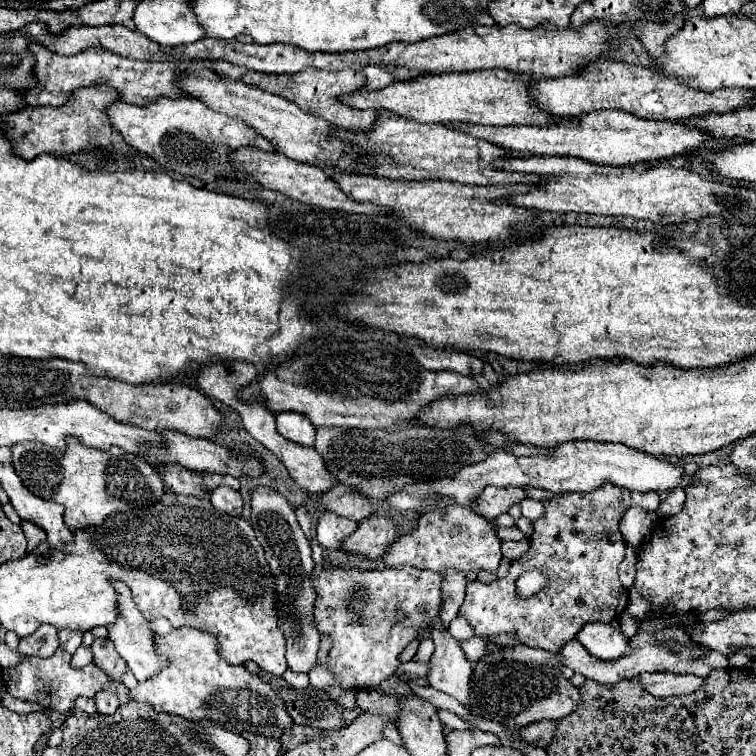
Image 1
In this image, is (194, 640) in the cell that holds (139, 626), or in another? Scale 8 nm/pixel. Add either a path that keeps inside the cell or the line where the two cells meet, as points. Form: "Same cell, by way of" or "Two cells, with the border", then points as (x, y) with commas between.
Two cells, with the border (159, 672), (159, 670), (167, 667), (168, 660), (155, 646), (154, 632), (151, 632), (150, 629), (150, 620)

